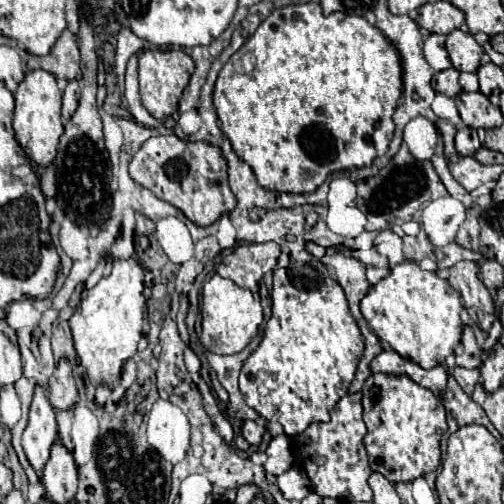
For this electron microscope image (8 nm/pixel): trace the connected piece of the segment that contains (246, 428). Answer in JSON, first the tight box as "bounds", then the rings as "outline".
{"bounds":[242,422,264,446],"outline":[[[244,422],[242,424],[242,436],[248,440],[248,444],[258,446],[262,440],[262,434],[264,434],[264,428],[258,426],[256,422]]]}

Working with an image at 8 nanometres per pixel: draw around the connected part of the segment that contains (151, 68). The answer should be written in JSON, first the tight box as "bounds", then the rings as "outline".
{"bounds":[138,48,194,120],"outline":[[[152,48],[140,54],[138,61],[139,93],[142,96],[142,104],[156,120],[164,120],[166,116],[176,112],[178,100],[190,80],[192,68],[194,68],[192,58],[182,50]]]}

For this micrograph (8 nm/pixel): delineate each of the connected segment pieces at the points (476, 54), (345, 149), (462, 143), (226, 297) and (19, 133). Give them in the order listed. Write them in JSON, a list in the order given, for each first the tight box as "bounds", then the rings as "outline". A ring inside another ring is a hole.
[{"bounds":[446,30,484,72],"outline":[[[454,30],[448,34],[446,50],[452,66],[458,72],[476,72],[480,66],[480,58],[484,54],[482,46],[474,40],[474,36],[462,30]]]},{"bounds":[214,2,402,194],"outline":[[[308,2],[308,4],[300,4],[300,6],[282,8],[280,12],[274,10],[258,26],[254,36],[250,36],[246,40],[246,44],[235,52],[230,60],[224,64],[224,68],[220,70],[218,80],[216,80],[216,88],[214,88],[214,106],[216,106],[220,128],[222,128],[224,136],[230,140],[238,158],[244,160],[254,170],[256,180],[262,188],[274,190],[274,192],[306,194],[306,192],[314,192],[332,172],[372,166],[376,156],[382,156],[384,152],[388,152],[388,144],[390,144],[392,134],[394,134],[392,114],[396,110],[400,94],[402,94],[402,66],[400,66],[400,58],[398,58],[396,48],[392,48],[388,44],[386,36],[376,26],[370,26],[366,22],[366,18],[362,18],[362,16],[350,16],[350,14],[342,14],[342,12],[334,12],[330,16],[324,16],[320,10],[320,4]]]},{"bounds":[456,128,482,156],"outline":[[[462,128],[462,130],[456,132],[456,150],[458,150],[462,156],[474,156],[480,146],[482,146],[482,144],[480,144],[480,140],[478,140],[476,130],[472,130],[472,128]]]},{"bounds":[200,274,262,354],"outline":[[[218,274],[208,278],[202,288],[202,334],[200,342],[214,354],[236,354],[244,350],[262,324],[262,306],[250,290],[236,286]]]},{"bounds":[14,70,64,168],"outline":[[[34,70],[24,76],[24,80],[18,84],[18,90],[14,94],[16,108],[14,108],[14,132],[20,148],[24,154],[38,164],[40,168],[48,168],[58,150],[58,140],[64,132],[62,118],[60,118],[60,100],[62,92],[56,86],[56,78],[50,72]]]}]

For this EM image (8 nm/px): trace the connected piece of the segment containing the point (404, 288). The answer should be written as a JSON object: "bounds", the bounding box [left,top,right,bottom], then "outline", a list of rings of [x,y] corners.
{"bounds":[360,262,464,370],"outline":[[[414,262],[394,266],[384,280],[368,290],[360,302],[360,310],[382,342],[424,370],[444,364],[462,338],[464,306],[460,292],[454,290],[448,280],[438,278],[434,272],[420,270]]]}

